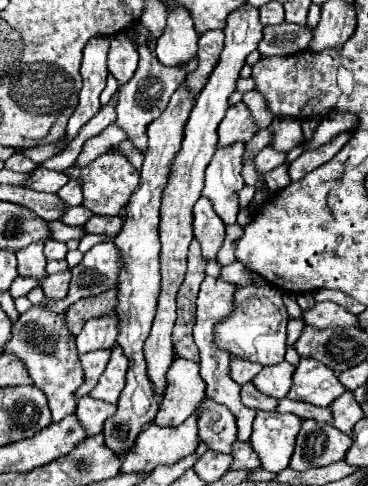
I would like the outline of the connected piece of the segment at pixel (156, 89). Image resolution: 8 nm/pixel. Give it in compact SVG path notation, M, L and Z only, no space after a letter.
M146 45L137 47L139 53L139 64L132 80L124 84L118 90L118 102L116 102L116 124L128 134L128 140L140 150L144 152L148 148L148 124L154 122L156 118L160 118L160 114L166 110L166 104L172 96L172 92L178 88L178 84L182 82L187 71L177 67L166 67L162 65L156 56L149 51Z

